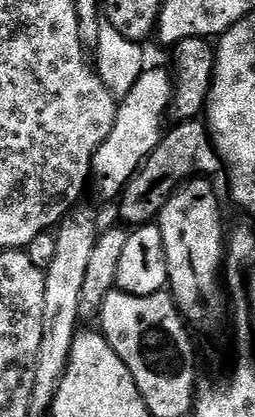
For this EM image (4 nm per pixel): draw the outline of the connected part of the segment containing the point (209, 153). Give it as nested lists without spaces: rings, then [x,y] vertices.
[[[201,118],[183,119],[173,125],[175,127],[171,131],[169,128],[163,134],[160,145],[152,149],[142,168],[132,176],[129,185],[120,196],[123,219],[121,222],[131,228],[155,222],[171,195],[187,179],[197,175],[214,177],[218,170],[223,170],[222,158],[216,153],[210,132],[207,131],[206,124]]]

